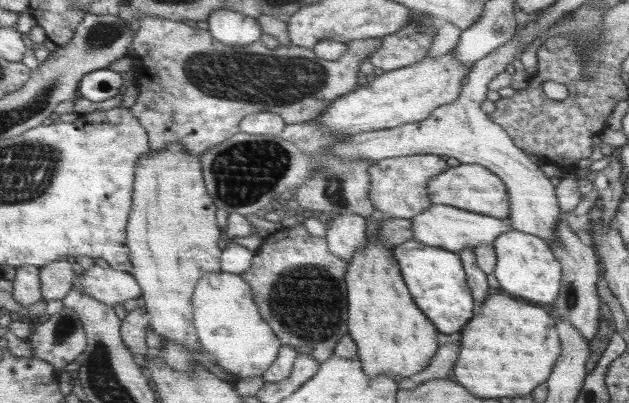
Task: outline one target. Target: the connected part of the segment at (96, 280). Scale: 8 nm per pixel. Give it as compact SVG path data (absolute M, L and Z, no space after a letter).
M97 264L85 269L81 275L75 274L72 286L83 289L84 293L109 306L142 296L142 287L132 273L112 267L105 269Z

